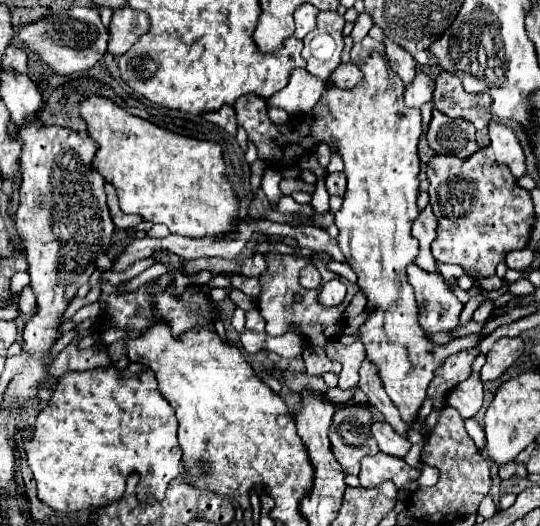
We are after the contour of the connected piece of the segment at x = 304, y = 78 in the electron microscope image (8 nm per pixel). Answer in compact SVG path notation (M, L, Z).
M297 69L291 73L289 83L273 93L267 101L269 107L281 107L291 115L299 113L311 113L317 101L321 99L325 91L325 83L311 75L307 69Z

